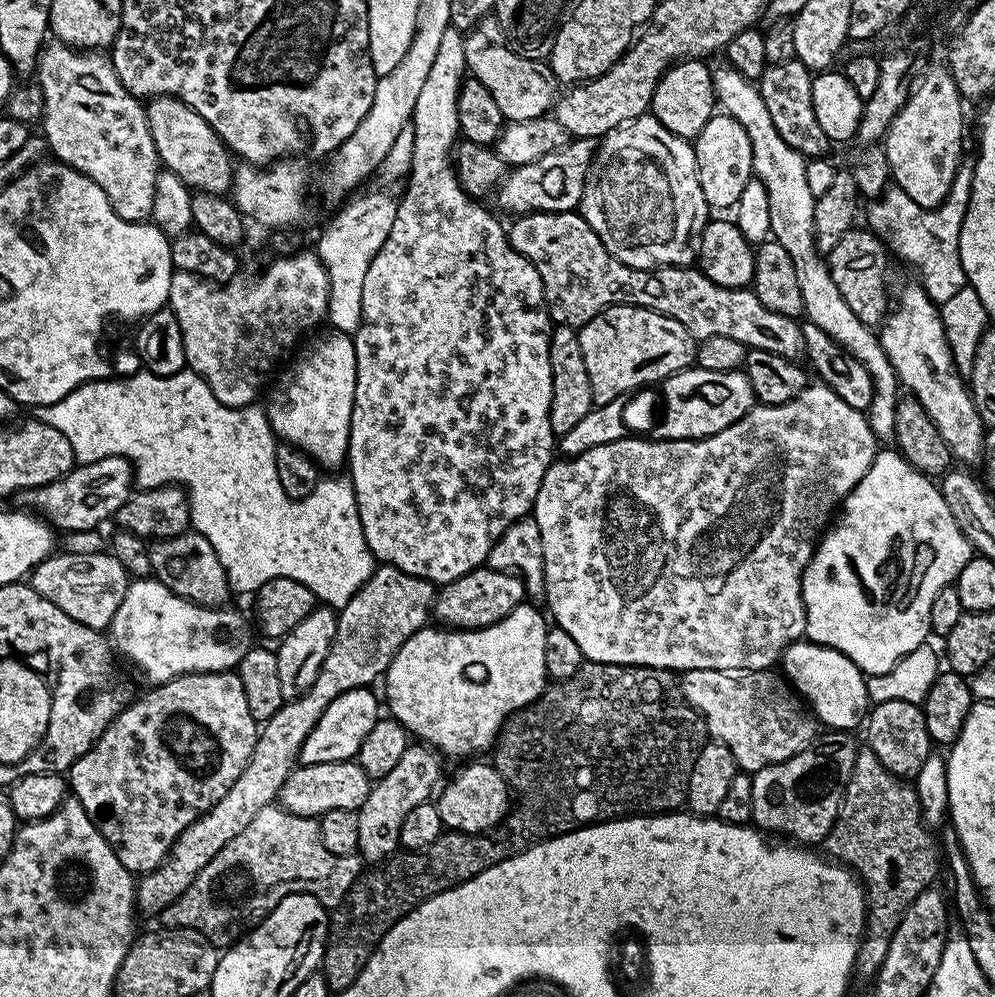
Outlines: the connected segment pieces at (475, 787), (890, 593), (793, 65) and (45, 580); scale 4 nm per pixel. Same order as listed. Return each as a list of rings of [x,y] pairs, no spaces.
[[[476,762],[465,763],[468,765],[448,785],[445,783],[439,789],[440,797],[438,792],[434,803],[445,829],[466,834],[491,832],[504,821],[504,817],[510,811],[510,803],[508,804],[510,789],[500,771],[491,763],[472,763]]]
[[[877,451],[870,470],[866,470],[866,474],[858,482],[858,486],[854,486],[854,490],[850,490],[850,494],[838,509],[834,523],[820,537],[820,542],[816,545],[816,553],[806,566],[802,578],[802,598],[806,610],[804,636],[814,644],[821,644],[846,654],[846,658],[850,658],[854,662],[854,666],[858,666],[865,677],[886,674],[886,670],[890,670],[898,660],[901,660],[906,654],[910,654],[910,650],[914,650],[929,639],[930,606],[934,606],[934,598],[938,598],[938,590],[955,585],[962,566],[966,566],[966,562],[970,562],[974,555],[971,542],[964,537],[962,530],[958,530],[958,522],[954,522],[954,514],[950,514],[950,506],[946,506],[946,498],[942,498],[939,487],[929,477],[923,476],[917,468],[910,466],[910,462],[906,462],[899,451],[891,451]]]
[[[798,59],[781,64],[769,64],[760,76],[758,87],[760,97],[766,102],[766,110],[770,110],[770,118],[774,121],[774,130],[782,134],[782,140],[794,150],[798,150],[805,158],[824,158],[829,155],[830,141],[818,126],[818,118],[814,115],[814,98],[812,97],[813,73]]]
[[[107,551],[104,552],[64,552],[47,556],[37,568],[32,569],[30,573],[30,583],[32,589],[42,598],[54,602],[58,610],[70,614],[78,622],[97,630],[104,630],[109,627],[118,614],[118,606],[122,606],[122,598],[126,598],[126,590],[130,583],[130,577],[126,570],[122,570],[122,562],[114,558]]]

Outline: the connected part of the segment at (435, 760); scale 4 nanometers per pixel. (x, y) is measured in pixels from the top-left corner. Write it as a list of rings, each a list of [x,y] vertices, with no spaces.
[[[412,742],[409,743],[406,754],[402,754],[402,758],[398,758],[398,763],[391,768],[390,774],[373,783],[366,802],[362,802],[356,812],[358,852],[369,865],[375,866],[387,860],[389,856],[396,855],[400,848],[402,822],[406,822],[406,814],[410,814],[414,806],[429,803],[434,789],[441,783],[440,763],[442,757],[436,749],[423,742]]]

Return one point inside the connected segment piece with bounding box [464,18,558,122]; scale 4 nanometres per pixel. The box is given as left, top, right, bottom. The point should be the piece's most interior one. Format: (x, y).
(524, 88)

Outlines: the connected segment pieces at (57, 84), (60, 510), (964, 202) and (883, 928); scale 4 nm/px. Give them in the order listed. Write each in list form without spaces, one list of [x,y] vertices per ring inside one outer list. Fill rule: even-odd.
[[[52,42],[41,51],[38,83],[44,95],[42,135],[59,163],[69,164],[91,178],[106,194],[110,206],[124,220],[144,222],[152,215],[156,176],[162,170],[156,157],[145,105],[122,86],[111,59],[100,50],[77,50]]]
[[[121,456],[102,458],[98,462],[80,464],[60,480],[50,482],[41,488],[28,488],[19,493],[25,509],[43,518],[53,529],[64,532],[88,532],[99,526],[103,520],[111,521],[118,506],[126,502],[134,491],[132,463]]]
[[[974,150],[965,151],[960,156],[950,194],[936,208],[918,206],[905,191],[895,186],[886,188],[884,195],[867,203],[869,206],[866,210],[865,225],[879,236],[886,235],[888,230],[891,251],[895,255],[898,253],[902,259],[917,268],[922,274],[921,287],[938,306],[951,299],[968,284],[965,271],[962,270],[960,236],[962,222],[969,208],[978,156],[979,153]]]
[[[860,746],[856,749],[854,770],[844,791],[844,800],[840,803],[836,824],[825,838],[822,848],[833,861],[851,869],[864,885],[864,935],[860,937],[854,976],[857,981],[871,981],[880,971],[886,958],[886,950],[890,950],[890,938],[894,938],[894,930],[898,930],[898,922],[902,922],[902,914],[906,914],[910,902],[914,902],[914,898],[918,898],[922,890],[937,883],[936,871],[939,868],[941,871],[942,868],[942,852],[938,847],[937,837],[924,822],[915,787],[907,779],[890,774],[890,770],[886,770],[882,762],[878,762],[878,754],[874,754],[870,747]]]

